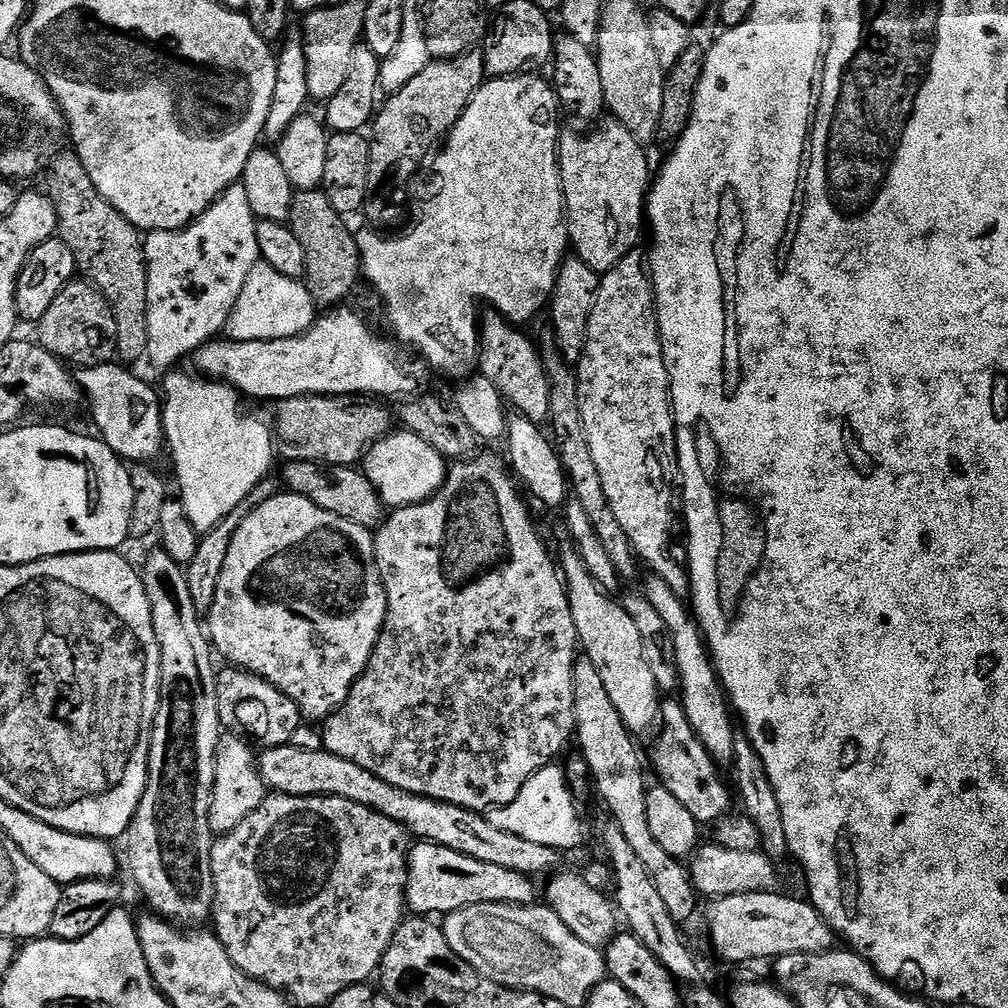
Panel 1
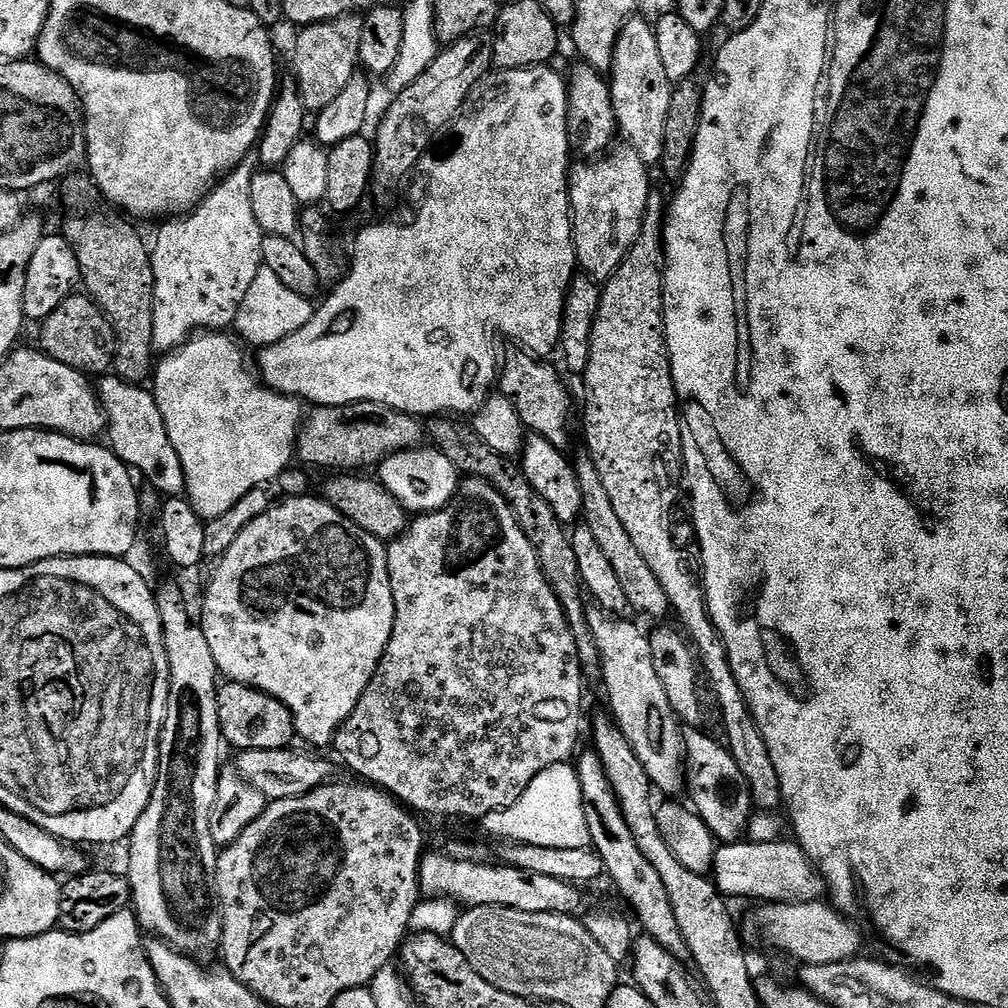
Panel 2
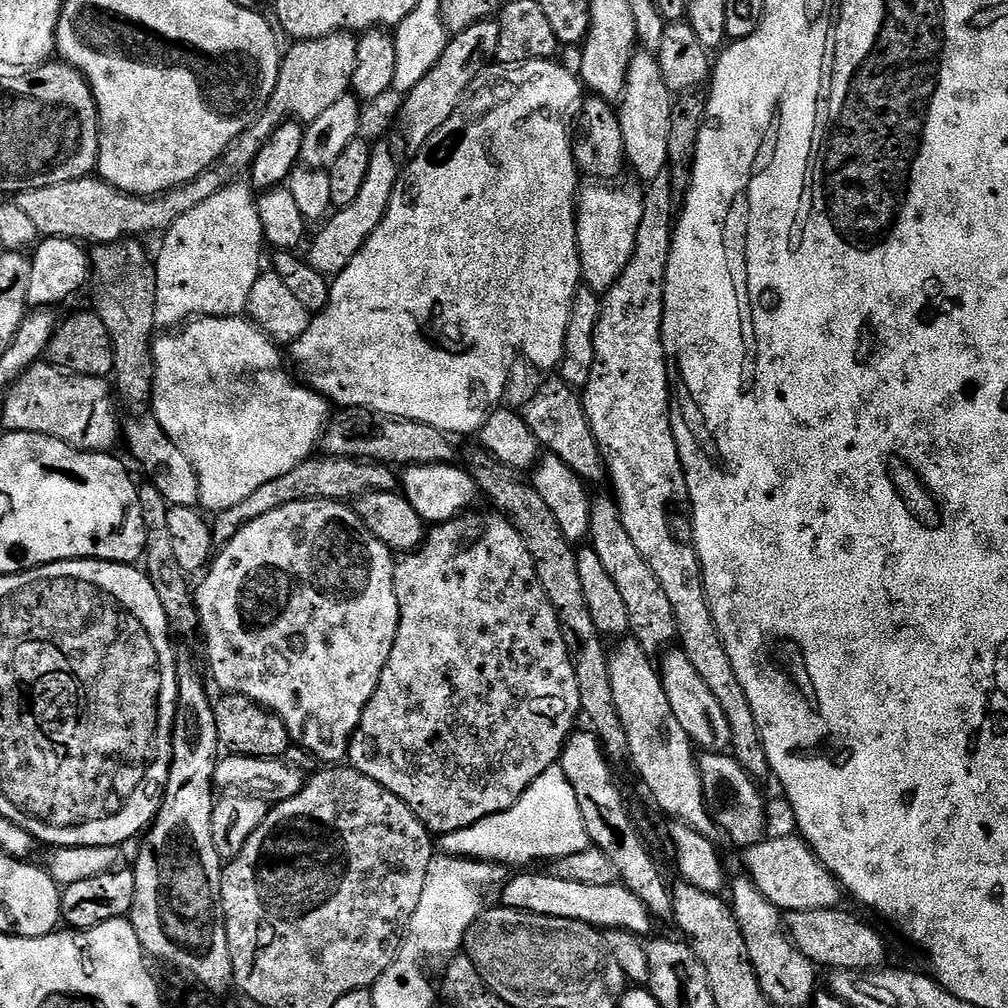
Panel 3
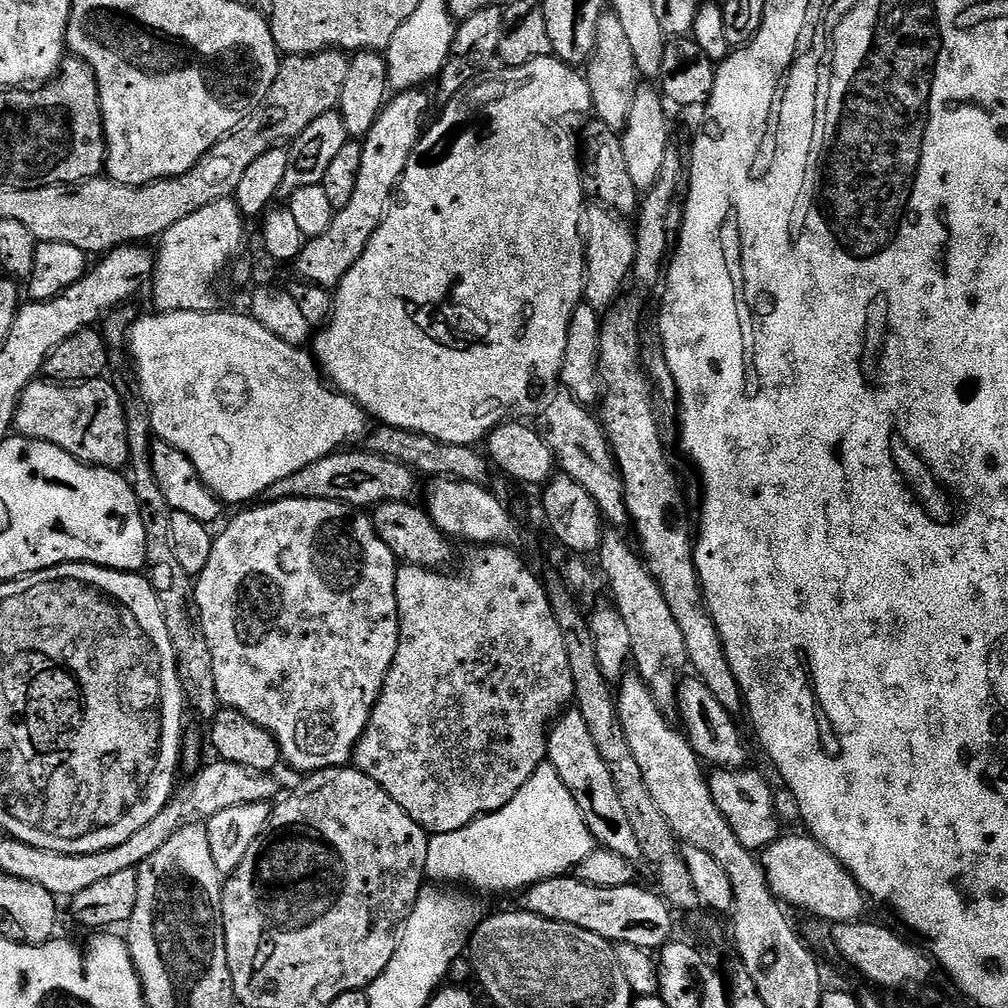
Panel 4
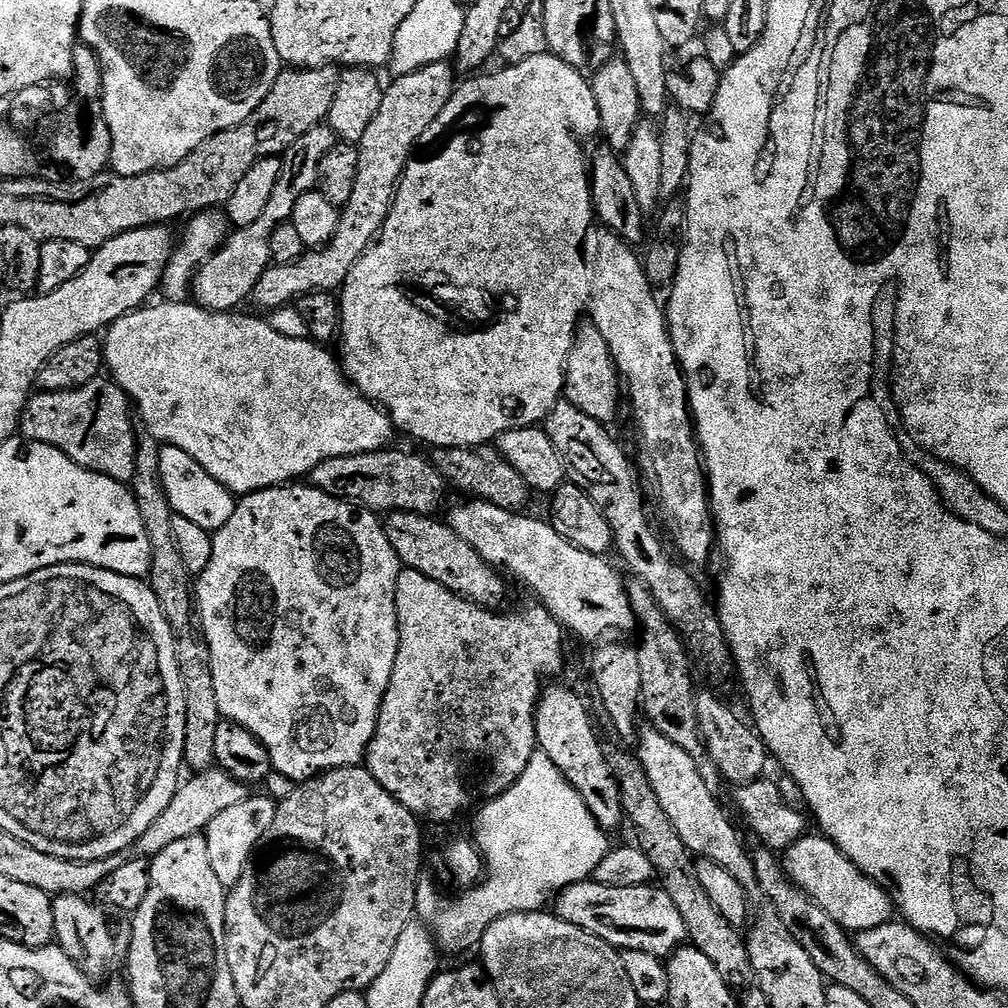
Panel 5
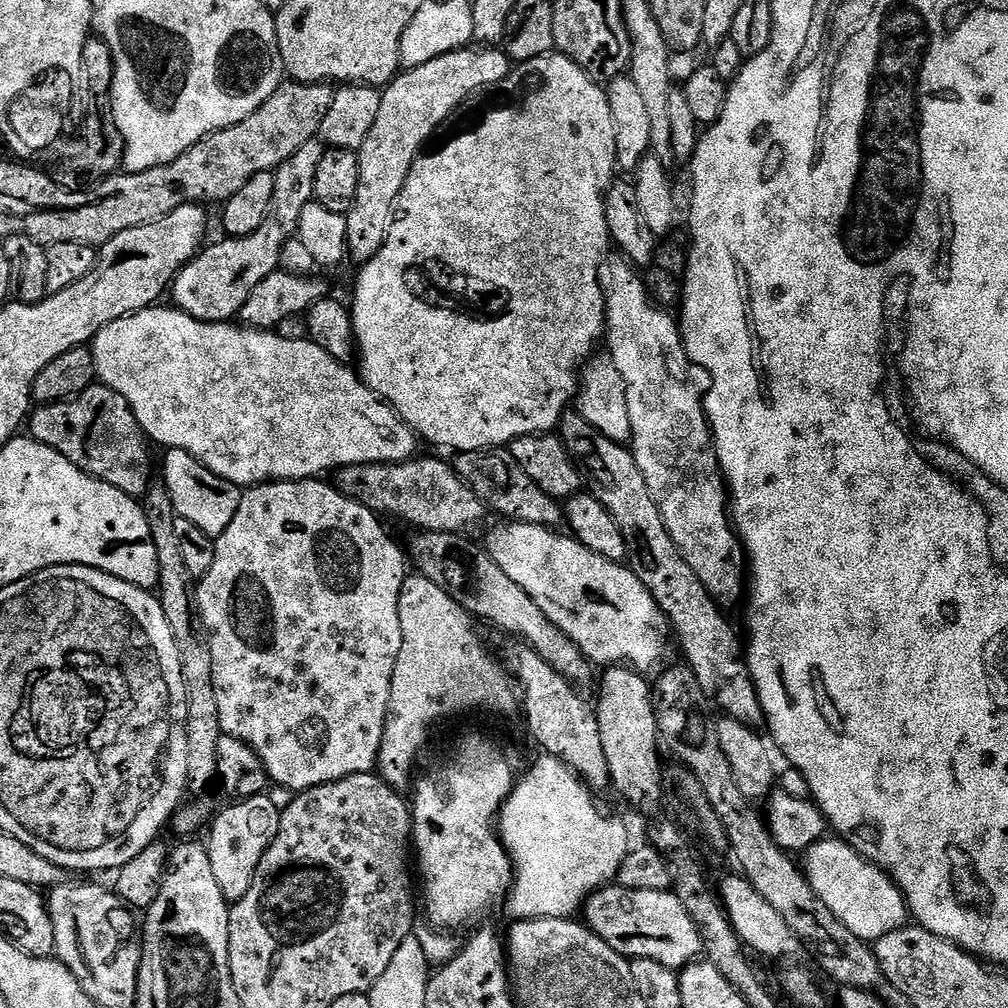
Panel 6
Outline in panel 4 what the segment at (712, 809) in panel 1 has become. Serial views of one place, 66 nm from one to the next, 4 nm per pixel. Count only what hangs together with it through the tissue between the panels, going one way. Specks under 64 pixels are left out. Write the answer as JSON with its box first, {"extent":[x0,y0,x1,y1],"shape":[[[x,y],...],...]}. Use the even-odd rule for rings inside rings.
{"extent":[708,768,782,853],"shape":[[[716,768],[714,774],[708,776],[708,785],[714,804],[718,806],[718,810],[722,810],[726,822],[730,822],[742,846],[746,846],[746,850],[759,853],[780,839],[782,821],[776,813],[776,793],[773,785],[768,785],[766,777],[748,771]]]}

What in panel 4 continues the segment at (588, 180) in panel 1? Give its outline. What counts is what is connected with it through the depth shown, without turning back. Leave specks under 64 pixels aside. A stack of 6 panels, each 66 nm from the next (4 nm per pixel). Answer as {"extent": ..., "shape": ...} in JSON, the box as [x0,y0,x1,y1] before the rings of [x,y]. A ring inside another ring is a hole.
{"extent":[584,206,636,310],"shape":[[[603,206],[592,207],[586,212],[584,300],[598,310],[607,310],[621,299],[625,291],[624,283],[633,275],[636,266],[636,234],[627,219],[617,216]]]}

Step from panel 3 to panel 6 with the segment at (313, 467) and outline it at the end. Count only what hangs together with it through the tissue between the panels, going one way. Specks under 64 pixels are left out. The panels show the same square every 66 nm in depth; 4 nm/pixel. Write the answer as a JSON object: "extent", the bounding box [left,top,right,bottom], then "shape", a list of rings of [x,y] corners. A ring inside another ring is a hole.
{"extent":[334,454,486,534],"shape":[[[420,454],[413,459],[403,460],[401,464],[351,464],[339,469],[335,476],[334,484],[341,494],[366,505],[371,512],[383,514],[385,517],[397,516],[398,519],[413,524],[413,529],[416,530],[464,534],[469,531],[467,528],[482,523],[484,512],[486,513],[486,505],[476,497],[474,490],[470,490],[470,486],[462,482],[462,478],[458,478],[455,467],[449,461],[447,464],[436,456]]]}

